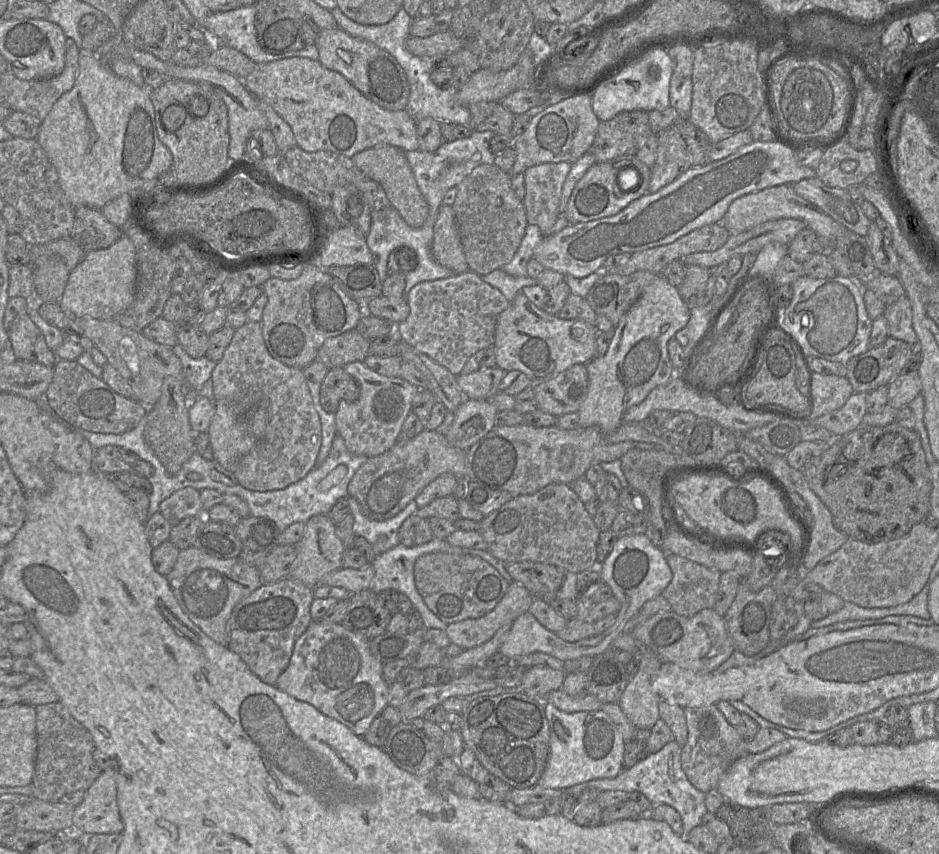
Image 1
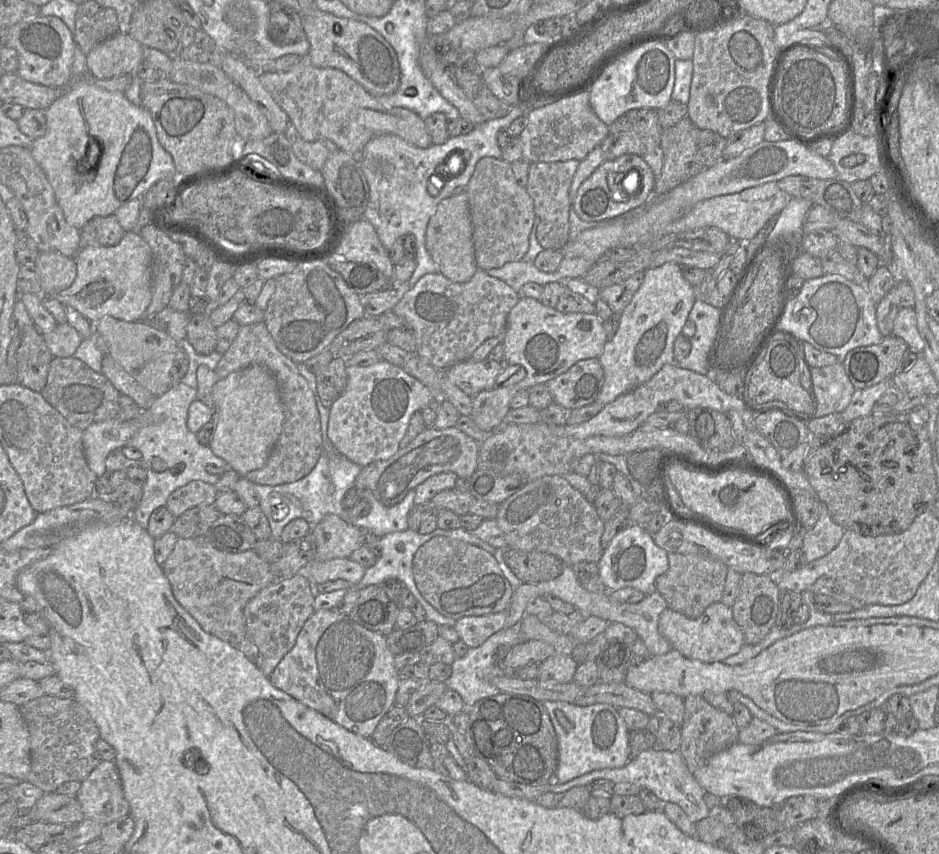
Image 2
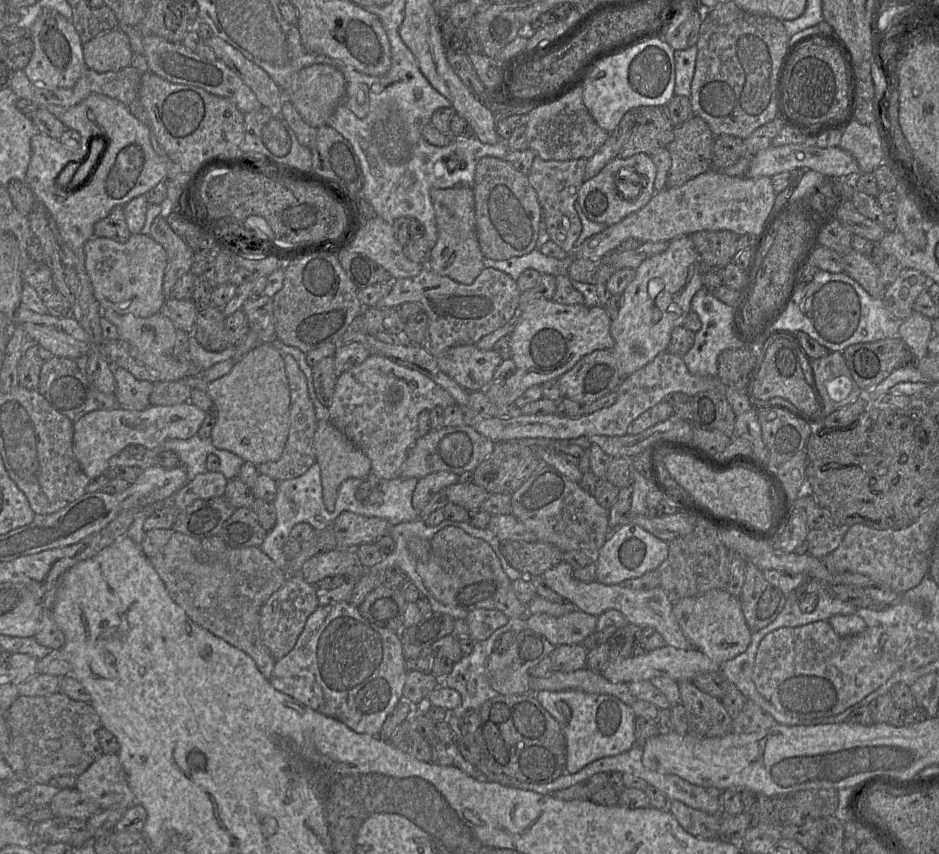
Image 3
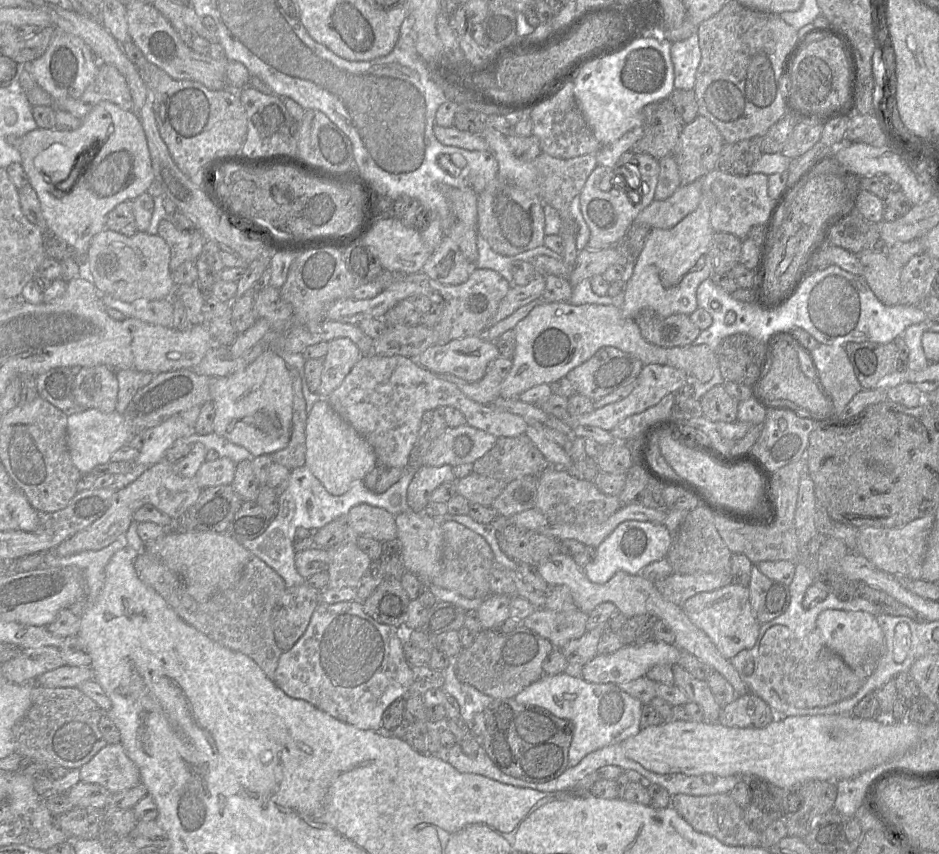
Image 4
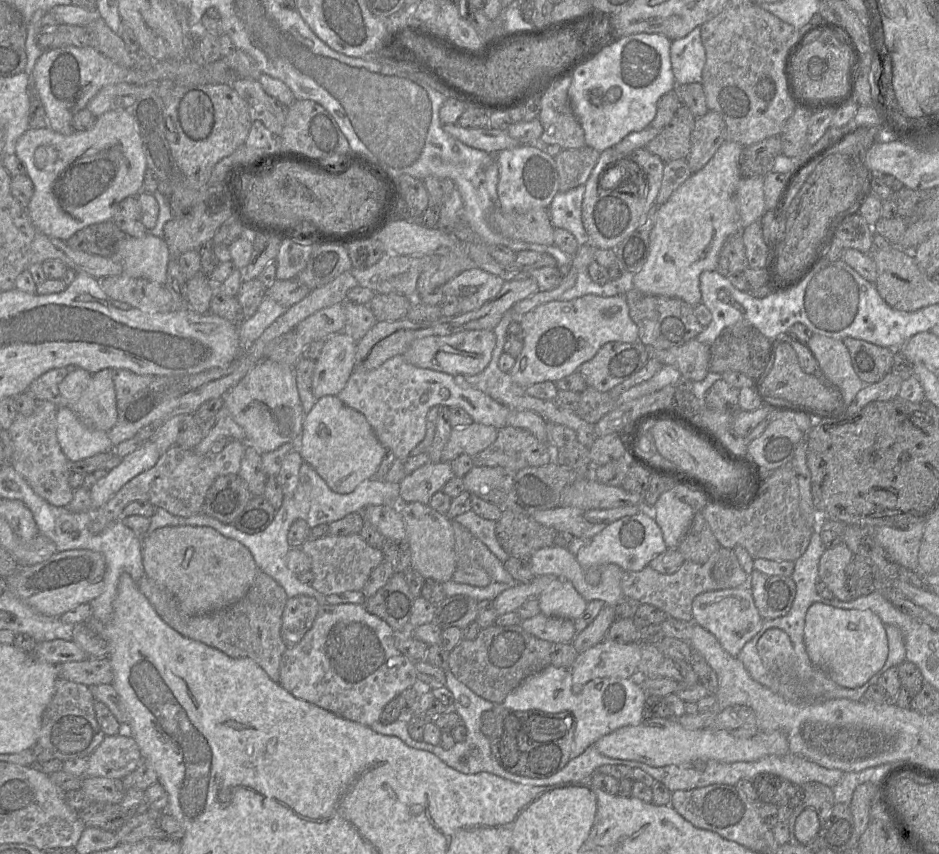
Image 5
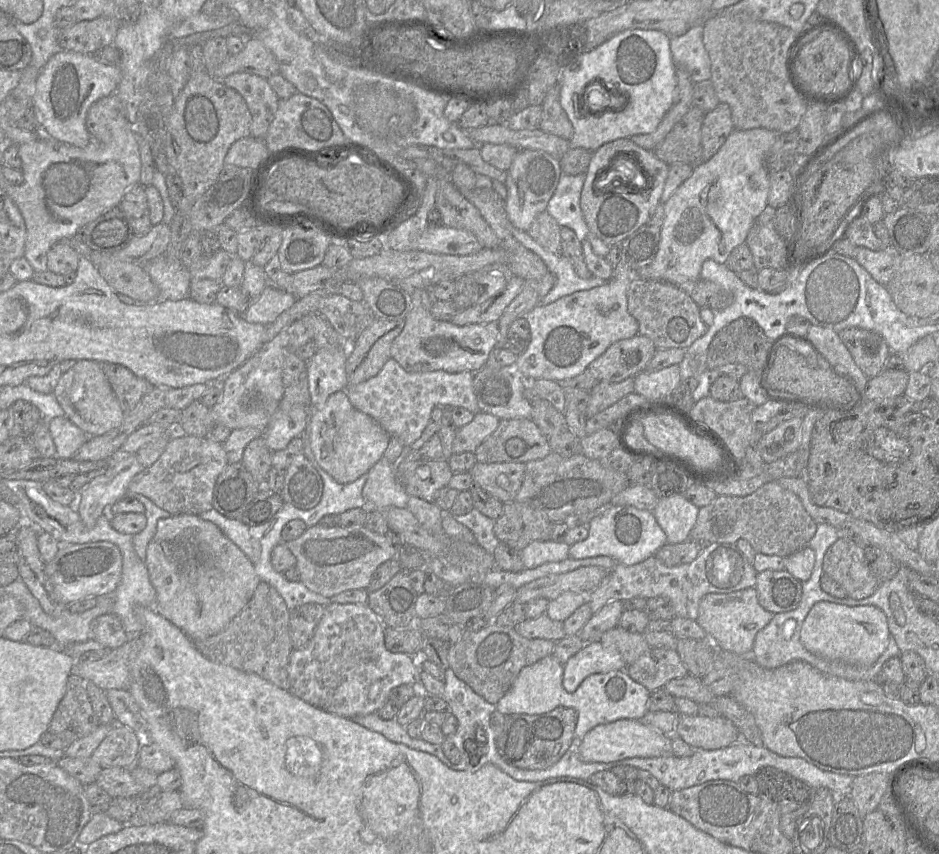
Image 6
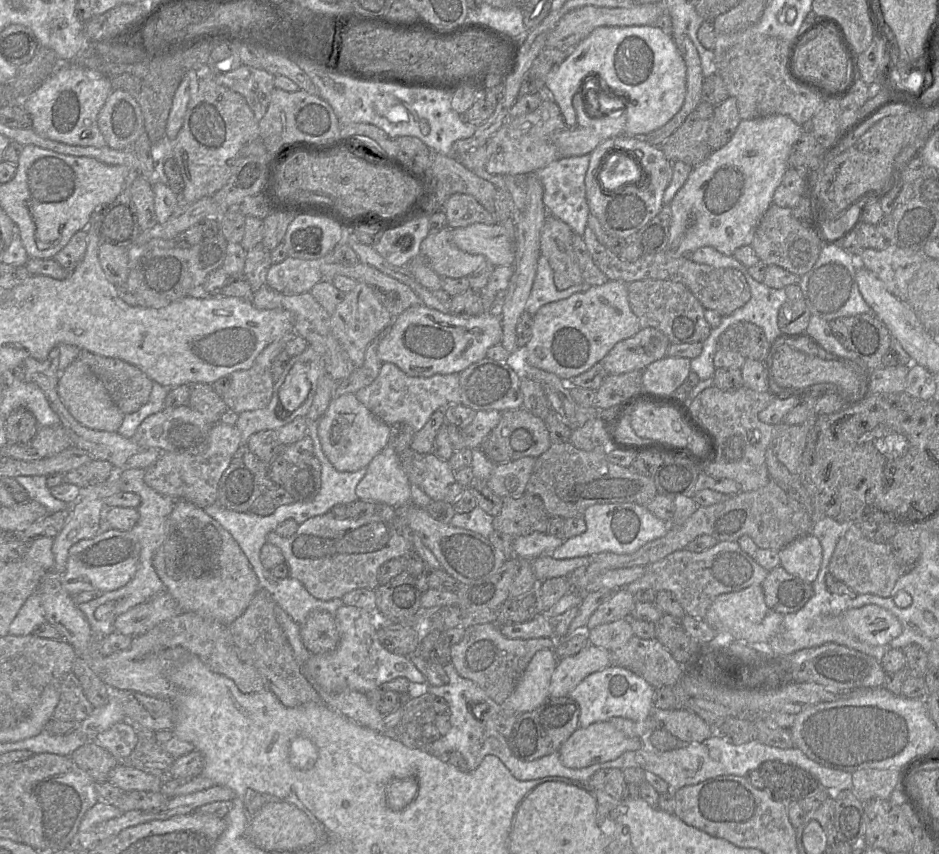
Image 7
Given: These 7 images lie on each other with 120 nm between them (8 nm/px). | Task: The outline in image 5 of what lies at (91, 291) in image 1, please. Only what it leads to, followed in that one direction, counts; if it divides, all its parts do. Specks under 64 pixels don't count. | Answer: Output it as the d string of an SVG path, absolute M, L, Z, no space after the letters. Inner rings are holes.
M150 232L141 238L127 236L116 253L122 263L122 274L165 284L170 252L163 237Z

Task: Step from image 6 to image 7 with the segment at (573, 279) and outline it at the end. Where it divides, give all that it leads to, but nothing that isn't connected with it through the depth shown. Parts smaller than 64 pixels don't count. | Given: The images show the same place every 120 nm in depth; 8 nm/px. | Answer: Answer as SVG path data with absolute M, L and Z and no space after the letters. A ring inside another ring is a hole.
M540 255L537 263L537 270L532 284L532 291L526 302L525 312L531 316L542 306L566 299L572 294L587 290L591 285L583 282L573 285L565 290L558 290L554 284L553 270L547 259Z

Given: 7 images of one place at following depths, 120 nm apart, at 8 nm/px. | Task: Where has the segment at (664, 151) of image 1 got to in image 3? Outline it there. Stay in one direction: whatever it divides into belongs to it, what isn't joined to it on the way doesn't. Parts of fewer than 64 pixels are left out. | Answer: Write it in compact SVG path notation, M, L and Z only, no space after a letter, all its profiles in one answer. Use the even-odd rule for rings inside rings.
M692 116L674 127L673 139L667 146L671 167L666 188L680 186L712 167L714 134L699 116Z

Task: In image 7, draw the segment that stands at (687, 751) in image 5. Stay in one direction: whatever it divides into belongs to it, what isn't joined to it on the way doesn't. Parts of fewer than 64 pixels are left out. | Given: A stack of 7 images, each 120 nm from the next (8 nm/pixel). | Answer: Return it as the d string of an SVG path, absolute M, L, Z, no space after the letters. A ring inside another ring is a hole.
M603 721L577 728L558 752L565 767L580 769L615 760L624 752L639 749L639 738L629 738L609 721Z

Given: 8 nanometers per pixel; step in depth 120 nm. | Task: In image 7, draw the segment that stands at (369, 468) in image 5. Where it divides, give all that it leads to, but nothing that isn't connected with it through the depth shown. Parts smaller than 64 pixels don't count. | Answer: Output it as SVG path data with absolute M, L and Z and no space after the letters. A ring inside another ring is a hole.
M344 394L330 400L324 415L318 420L318 437L322 450L340 472L366 468L370 461L388 445L390 426L369 411L355 396Z

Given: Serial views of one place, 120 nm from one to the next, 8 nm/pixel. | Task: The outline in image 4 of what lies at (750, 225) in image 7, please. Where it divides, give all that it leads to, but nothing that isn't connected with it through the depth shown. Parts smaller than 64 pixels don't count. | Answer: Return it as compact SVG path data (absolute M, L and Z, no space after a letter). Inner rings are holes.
M706 201L670 229L651 228L644 248L630 265L621 315L634 317L643 309L651 309L661 317L690 315L698 308L696 291L701 282L712 275L710 247L714 230Z

